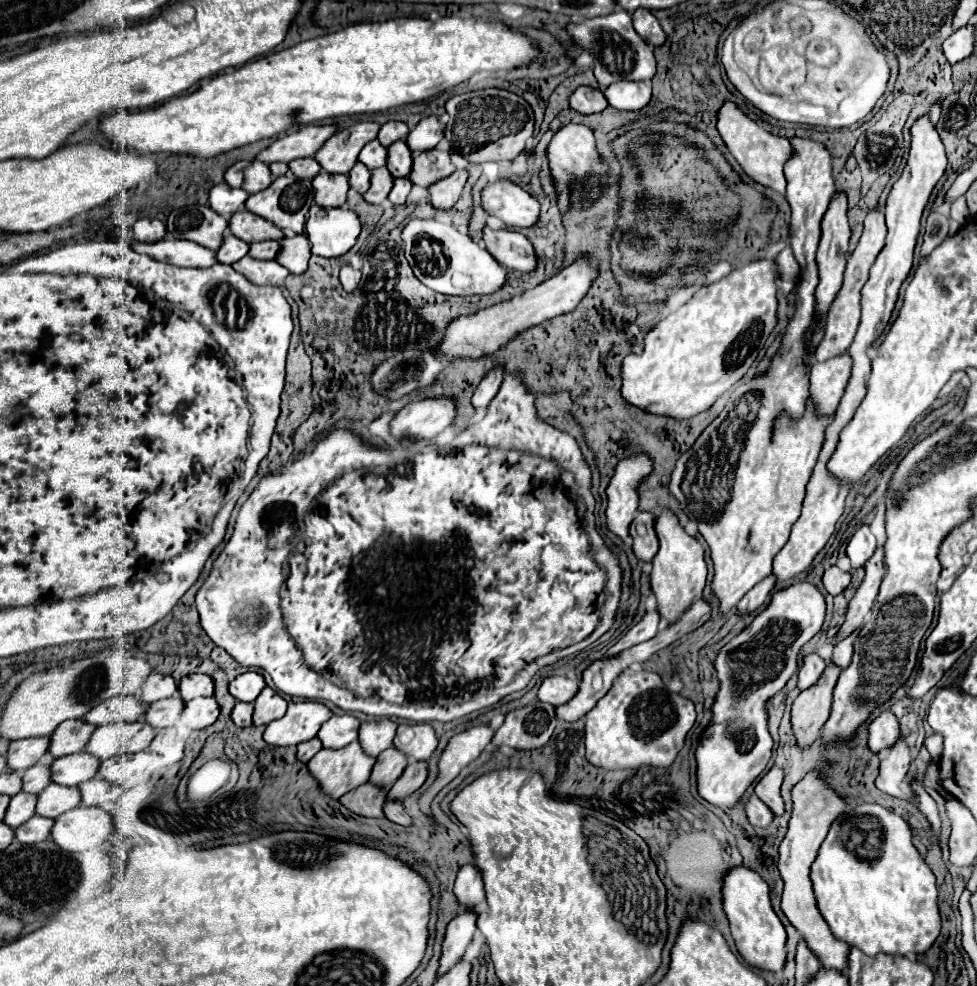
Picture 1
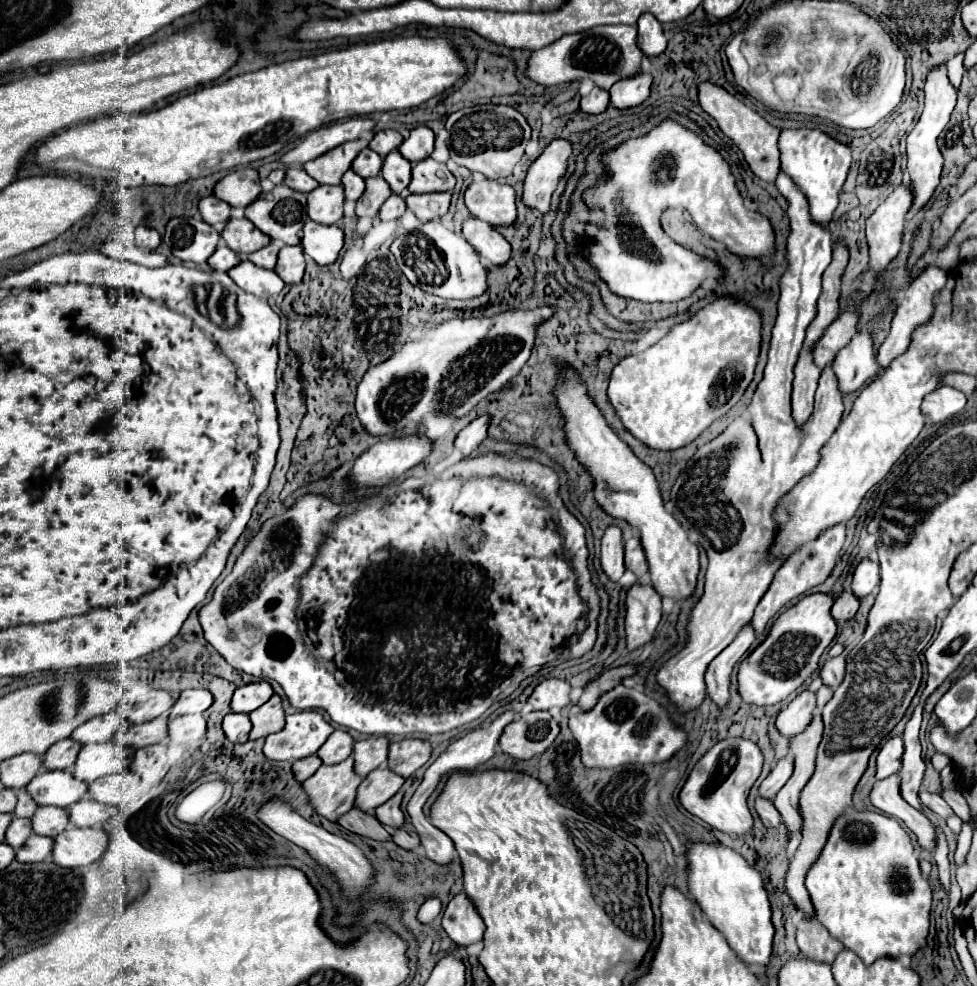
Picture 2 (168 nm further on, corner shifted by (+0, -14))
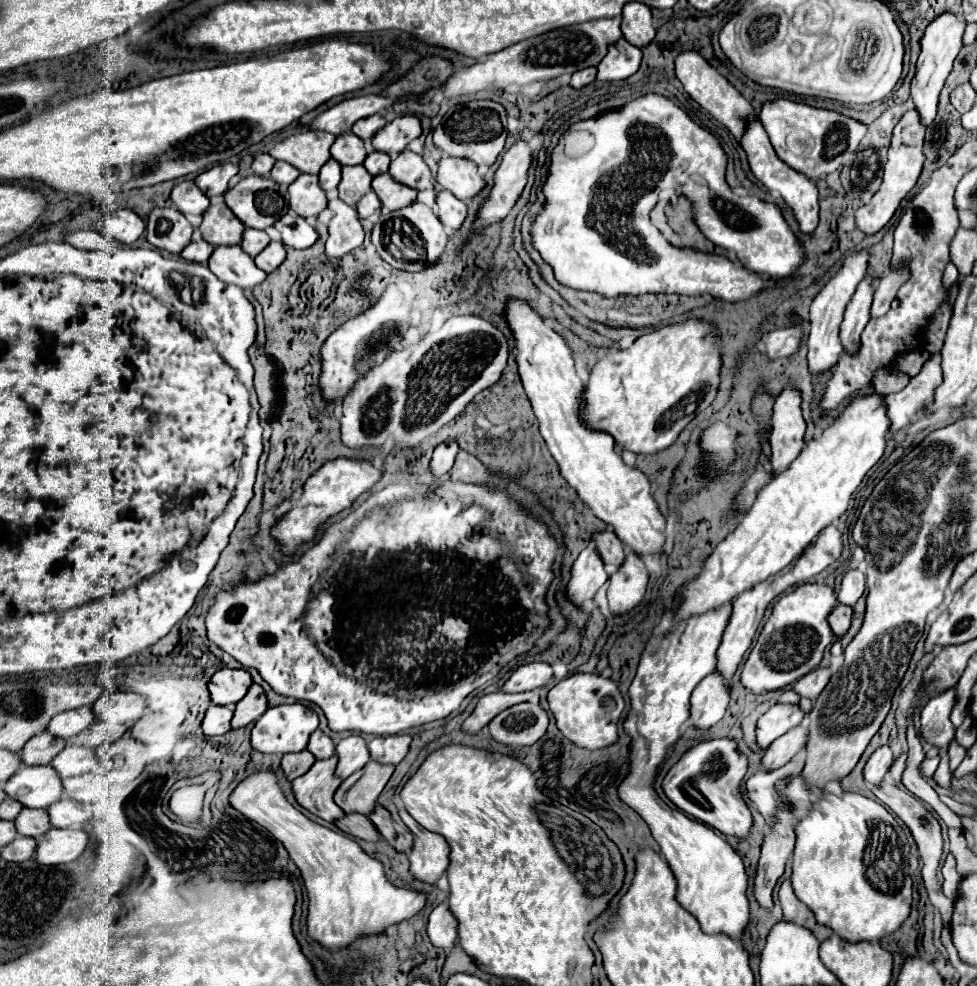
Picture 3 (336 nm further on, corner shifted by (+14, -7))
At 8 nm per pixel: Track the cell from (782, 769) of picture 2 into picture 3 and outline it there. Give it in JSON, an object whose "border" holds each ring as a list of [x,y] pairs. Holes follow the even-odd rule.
{"border":[[[792,728],[764,752],[762,756],[762,768],[780,768],[782,764],[788,764],[806,744],[806,730],[804,728]]]}

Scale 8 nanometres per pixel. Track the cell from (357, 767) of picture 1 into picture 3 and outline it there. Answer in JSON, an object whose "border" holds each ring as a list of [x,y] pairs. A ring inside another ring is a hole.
{"border":[[[336,756],[326,760],[316,760],[306,774],[302,774],[292,782],[296,802],[314,816],[328,822],[344,816],[344,812],[332,800],[336,788],[342,782],[334,772],[336,762],[338,762]]]}

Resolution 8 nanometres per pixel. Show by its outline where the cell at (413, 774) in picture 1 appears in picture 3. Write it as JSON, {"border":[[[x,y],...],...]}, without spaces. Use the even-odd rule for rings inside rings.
{"border":[[[376,804],[374,812],[372,812],[368,818],[374,822],[374,826],[378,828],[378,832],[380,832],[388,842],[392,842],[392,840],[396,838],[396,832],[394,832],[394,826],[392,826],[392,818],[390,818],[390,812],[388,812],[382,804]]]}

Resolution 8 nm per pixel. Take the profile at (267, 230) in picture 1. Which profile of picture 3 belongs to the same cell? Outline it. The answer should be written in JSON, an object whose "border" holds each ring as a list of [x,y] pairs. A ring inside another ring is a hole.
{"border":[[[224,202],[210,206],[204,212],[204,220],[200,224],[200,232],[204,240],[214,246],[240,244],[244,230],[246,226],[230,212],[230,208]]]}

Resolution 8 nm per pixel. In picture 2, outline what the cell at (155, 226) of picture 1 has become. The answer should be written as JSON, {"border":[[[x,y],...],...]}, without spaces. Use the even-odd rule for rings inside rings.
{"border":[[[140,225],[136,229],[136,242],[142,248],[154,251],[162,243],[162,236],[155,229],[152,229],[147,225]]]}

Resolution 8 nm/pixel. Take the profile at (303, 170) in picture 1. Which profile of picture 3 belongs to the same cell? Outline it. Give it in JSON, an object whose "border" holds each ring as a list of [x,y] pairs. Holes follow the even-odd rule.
{"border":[[[276,162],[274,168],[272,168],[272,172],[270,172],[270,178],[274,182],[282,184],[282,186],[290,186],[298,176],[300,176],[300,172],[294,166],[286,164],[286,162]]]}

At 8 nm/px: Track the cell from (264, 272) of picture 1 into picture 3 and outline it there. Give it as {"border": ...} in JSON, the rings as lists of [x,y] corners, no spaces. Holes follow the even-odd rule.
{"border":[[[218,246],[208,260],[208,268],[222,282],[240,288],[254,288],[266,278],[266,272],[262,272],[240,246]]]}

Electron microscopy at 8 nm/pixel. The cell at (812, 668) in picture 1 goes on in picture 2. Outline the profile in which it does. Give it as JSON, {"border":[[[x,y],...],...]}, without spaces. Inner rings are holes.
{"border":[[[802,691],[786,709],[782,709],[776,717],[776,729],[786,739],[802,733],[810,723],[816,707],[816,695],[810,691]]]}

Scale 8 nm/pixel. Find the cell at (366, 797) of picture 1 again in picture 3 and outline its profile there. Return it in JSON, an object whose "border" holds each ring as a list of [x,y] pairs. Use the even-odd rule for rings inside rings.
{"border":[[[346,814],[338,820],[334,820],[334,824],[342,832],[346,832],[354,838],[362,838],[362,840],[370,840],[370,842],[376,842],[380,838],[380,832],[376,830],[376,826],[364,814]]]}

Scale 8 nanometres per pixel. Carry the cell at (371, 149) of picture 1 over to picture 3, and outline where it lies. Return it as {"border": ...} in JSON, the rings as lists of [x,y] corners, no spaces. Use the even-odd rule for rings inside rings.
{"border":[[[342,134],[336,138],[334,146],[330,148],[330,154],[334,160],[338,160],[342,166],[346,164],[362,164],[366,158],[366,150],[364,150],[364,142],[354,136],[354,134]]]}

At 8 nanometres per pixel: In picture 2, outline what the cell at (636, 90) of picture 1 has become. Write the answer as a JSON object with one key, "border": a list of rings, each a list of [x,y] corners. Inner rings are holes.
{"border":[[[640,71],[628,79],[616,81],[610,87],[610,103],[618,109],[640,105],[650,95],[652,75],[648,71]]]}

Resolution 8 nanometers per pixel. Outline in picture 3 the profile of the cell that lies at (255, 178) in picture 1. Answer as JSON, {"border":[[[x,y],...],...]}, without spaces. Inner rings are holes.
{"border":[[[216,164],[210,170],[204,170],[202,174],[196,176],[196,184],[198,188],[208,196],[224,196],[224,192],[230,188],[230,180],[232,176],[238,174],[238,166],[236,164]]]}

